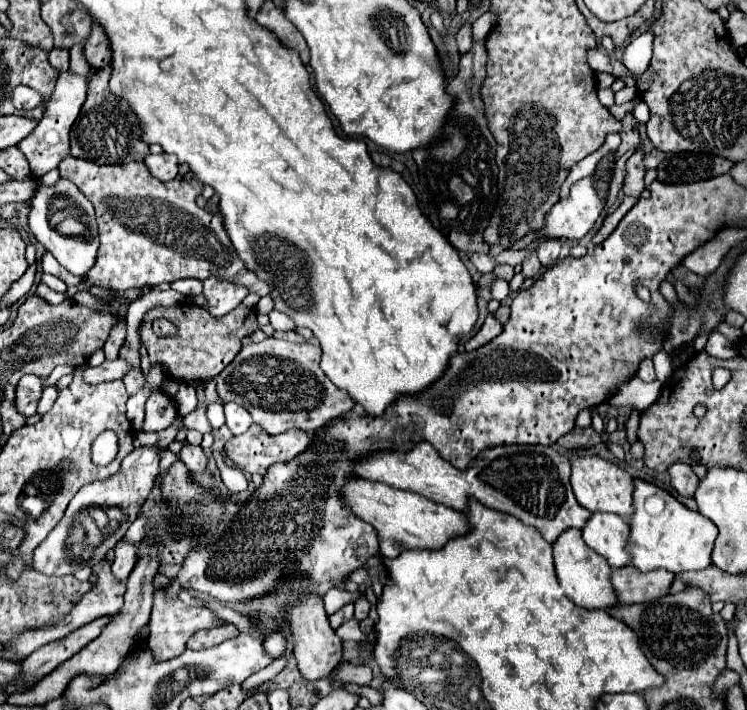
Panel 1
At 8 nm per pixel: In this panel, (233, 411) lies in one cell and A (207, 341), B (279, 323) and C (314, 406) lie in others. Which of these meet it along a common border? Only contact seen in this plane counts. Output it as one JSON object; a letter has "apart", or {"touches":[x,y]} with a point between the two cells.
{"A":"apart","B":"apart","C":{"touches":[242,407]}}

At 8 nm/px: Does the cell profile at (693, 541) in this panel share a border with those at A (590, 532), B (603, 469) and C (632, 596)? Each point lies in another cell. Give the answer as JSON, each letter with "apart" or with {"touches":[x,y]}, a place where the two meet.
{"A":{"touches":[628,541]},"B":{"touches":[633,499]},"C":{"touches":[653,570]}}

